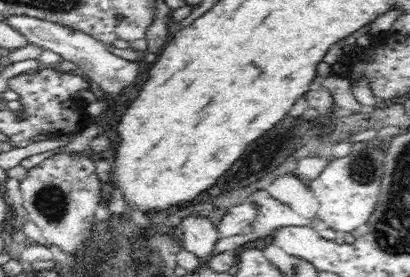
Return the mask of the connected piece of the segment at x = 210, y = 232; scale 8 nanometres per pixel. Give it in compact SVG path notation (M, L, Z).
M186 215L181 219L181 241L184 249L192 251L198 256L198 259L204 259L219 239L217 226L208 218L208 216Z

